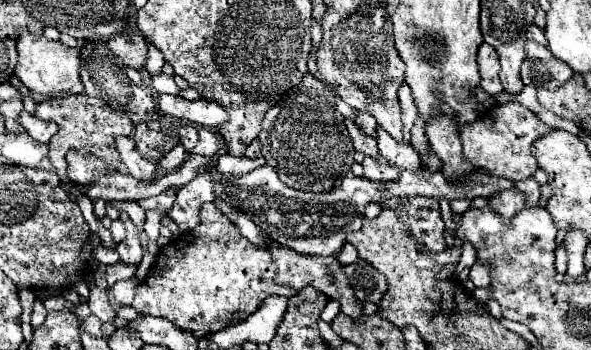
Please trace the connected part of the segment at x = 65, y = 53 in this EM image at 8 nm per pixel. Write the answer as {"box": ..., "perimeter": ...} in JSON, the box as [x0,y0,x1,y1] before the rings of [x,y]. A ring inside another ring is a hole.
{"box":[16,34,84,102],"perimeter":[[[22,34],[16,42],[18,48],[18,66],[16,66],[16,76],[20,74],[22,84],[32,90],[42,102],[50,98],[68,98],[72,94],[82,94],[84,86],[80,80],[80,70],[82,70],[82,58],[78,48],[68,48],[62,42],[48,40],[46,36],[38,34]]]}

